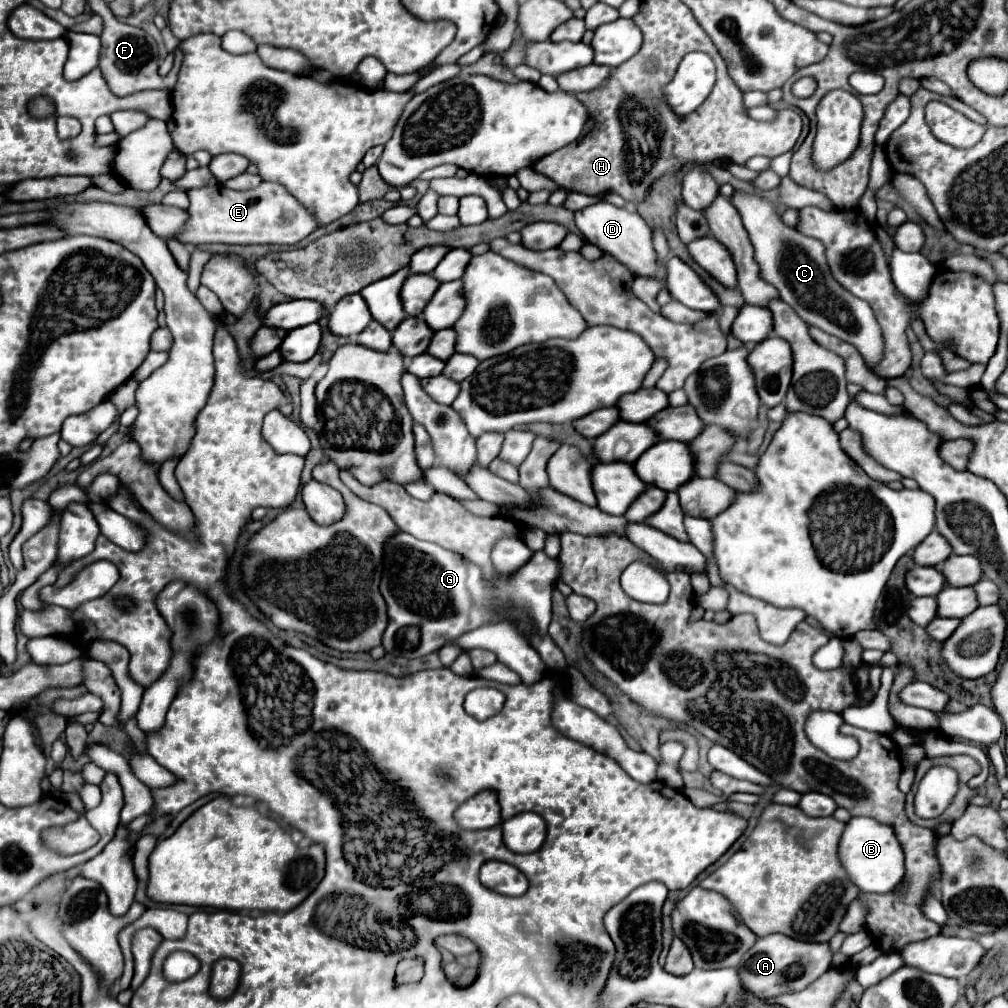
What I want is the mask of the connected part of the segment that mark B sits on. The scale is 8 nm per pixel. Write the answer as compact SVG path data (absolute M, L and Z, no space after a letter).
M852 817L846 823L838 847L838 859L848 873L848 879L856 883L860 891L868 893L892 891L904 875L904 853L898 839L894 837L894 831L888 825L876 823L870 817Z

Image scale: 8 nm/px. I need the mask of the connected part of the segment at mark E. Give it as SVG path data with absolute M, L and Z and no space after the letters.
M260 183L254 189L248 191L234 191L224 185L212 185L212 187L198 187L186 191L190 197L190 219L188 227L178 239L182 243L190 245L202 245L202 243L232 243L232 245L294 245L302 241L306 235L316 231L316 221L284 187L278 183Z

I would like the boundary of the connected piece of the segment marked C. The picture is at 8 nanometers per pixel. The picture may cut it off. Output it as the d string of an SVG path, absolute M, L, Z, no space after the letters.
M734 193L732 203L738 207L742 223L750 233L756 261L760 261L760 271L764 279L778 289L780 299L786 301L808 325L816 325L818 329L854 345L866 363L874 367L882 355L882 331L868 303L848 295L848 291L832 279L824 259L824 245L818 239L800 235L794 227L784 225L776 207L762 197Z

